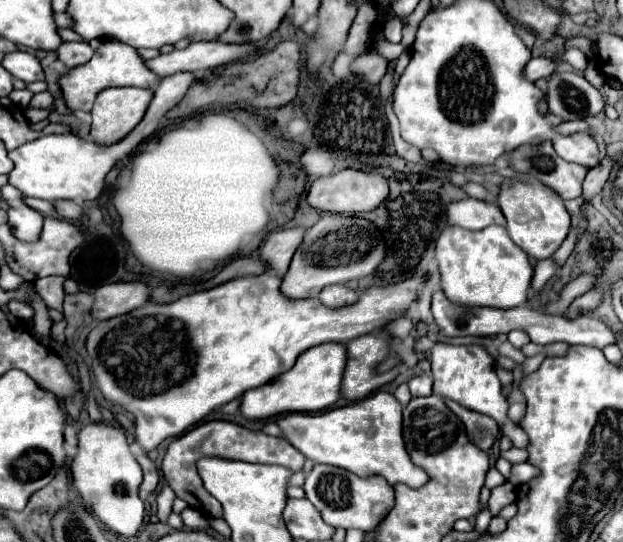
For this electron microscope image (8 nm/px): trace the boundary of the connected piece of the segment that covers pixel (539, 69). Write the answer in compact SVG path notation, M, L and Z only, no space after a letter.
M531 58L531 60L527 62L527 66L523 68L523 74L525 74L527 80L535 82L535 80L539 80L541 76L547 78L553 70L555 70L555 62L553 62L553 60L547 60L547 58Z

